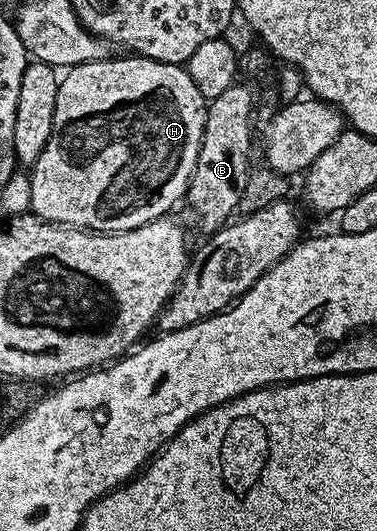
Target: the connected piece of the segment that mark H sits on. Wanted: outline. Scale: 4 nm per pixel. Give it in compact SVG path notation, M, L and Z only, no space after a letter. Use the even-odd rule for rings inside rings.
M108 57L97 63L83 63L72 67L59 79L56 112L53 113L54 131L44 147L44 151L35 160L29 171L31 180L31 211L46 223L62 223L64 227L81 227L88 231L132 231L154 219L162 219L178 199L187 194L193 169L201 149L201 137L207 120L208 100L193 85L189 73L177 63L162 63L142 57Z

